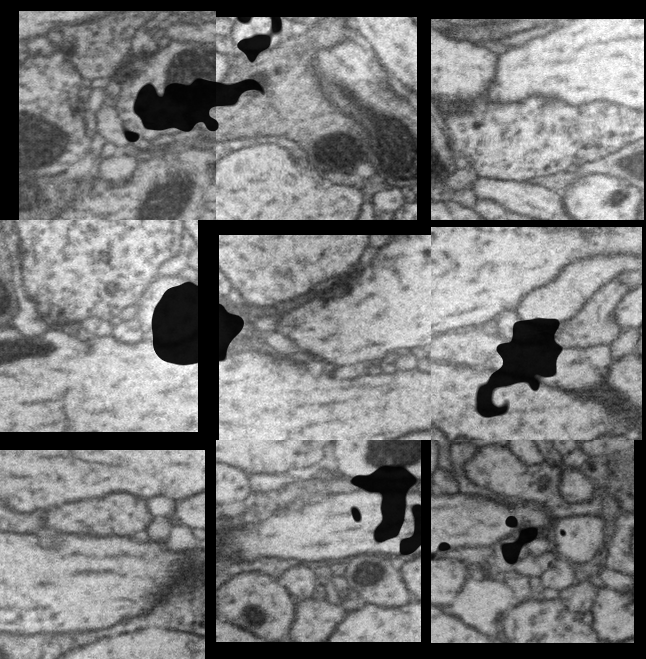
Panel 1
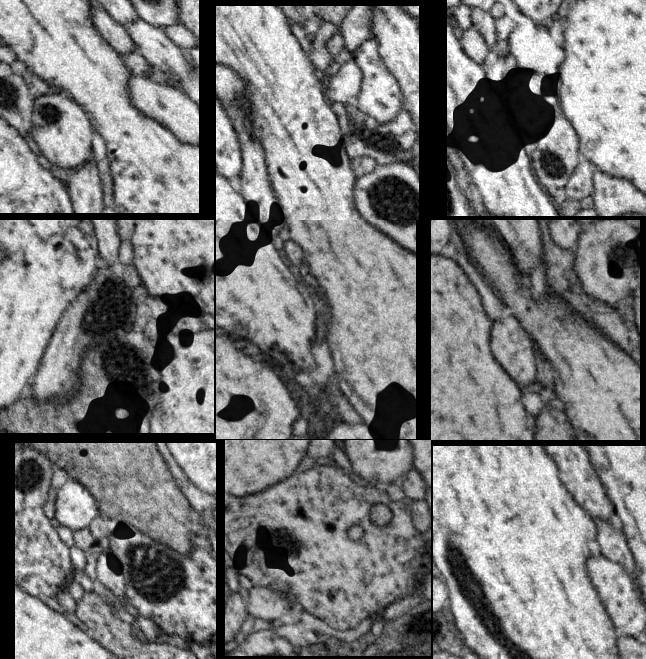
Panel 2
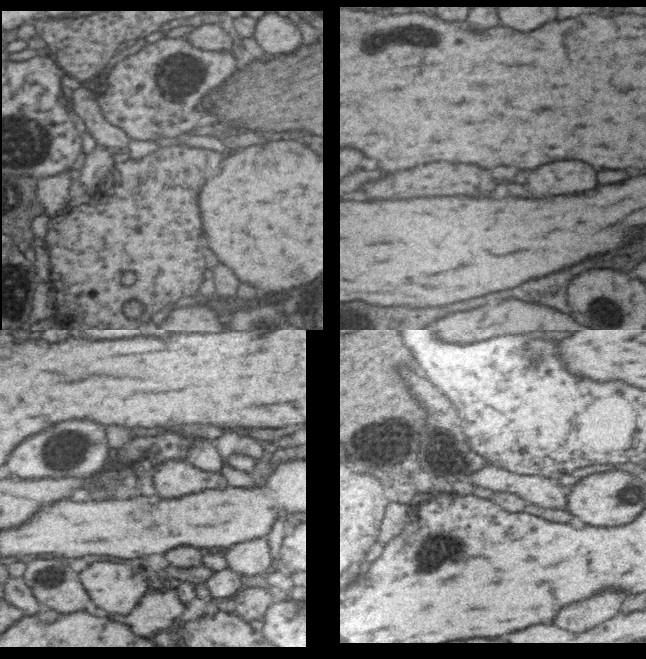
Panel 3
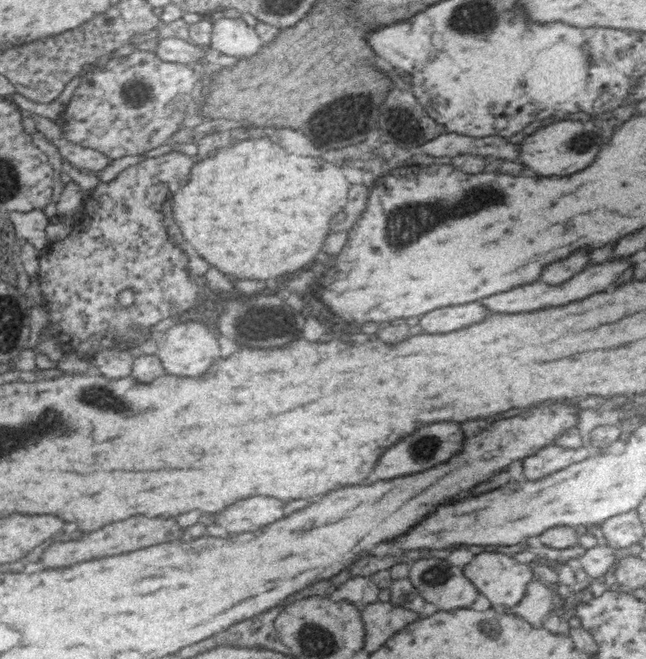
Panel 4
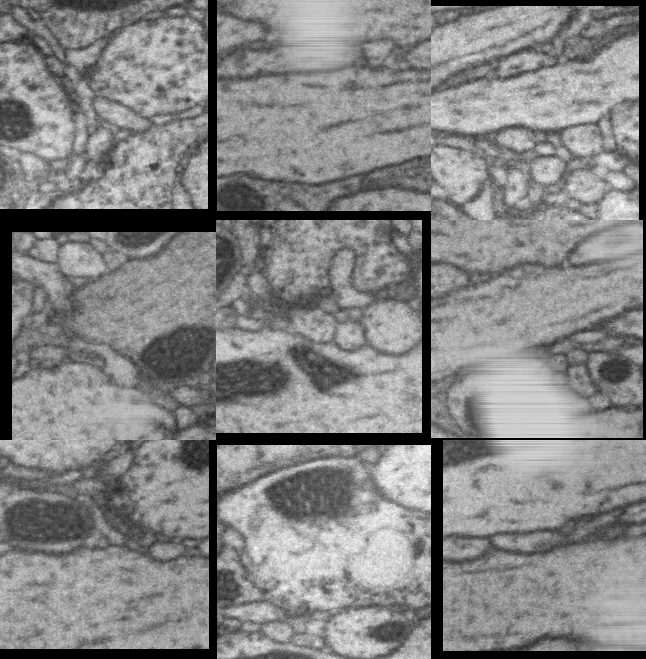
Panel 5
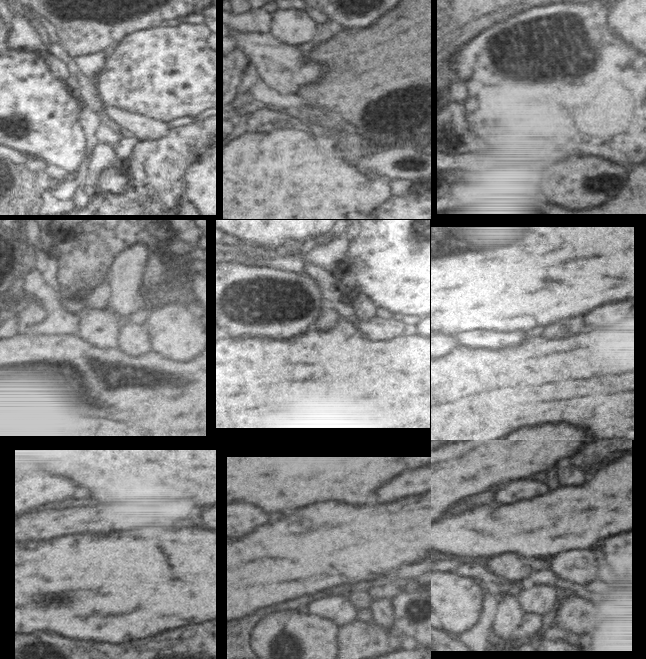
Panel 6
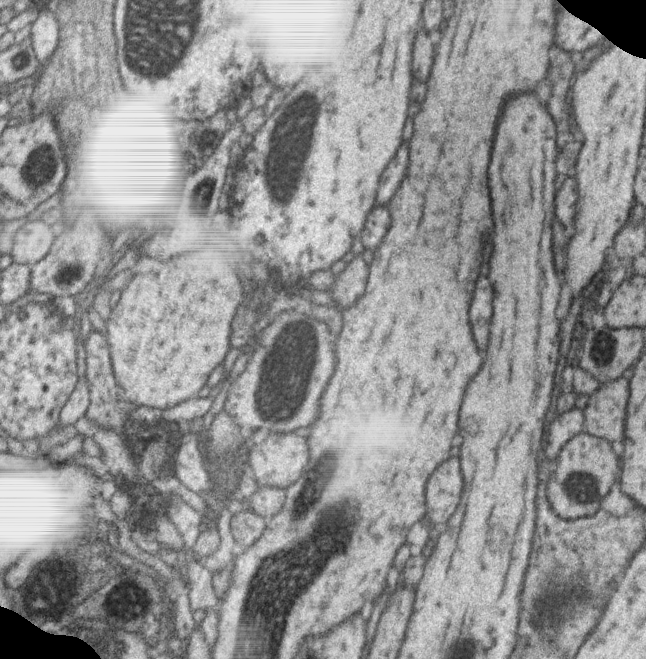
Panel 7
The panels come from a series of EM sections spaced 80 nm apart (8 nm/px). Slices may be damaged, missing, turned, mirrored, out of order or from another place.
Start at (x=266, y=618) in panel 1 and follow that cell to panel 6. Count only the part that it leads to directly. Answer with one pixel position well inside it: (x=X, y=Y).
(x=306, y=644)

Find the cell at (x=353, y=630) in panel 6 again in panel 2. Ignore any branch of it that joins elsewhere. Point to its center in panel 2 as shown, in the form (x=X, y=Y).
(x=611, y=196)

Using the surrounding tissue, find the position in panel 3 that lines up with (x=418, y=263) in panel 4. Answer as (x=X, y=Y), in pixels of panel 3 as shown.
(x=443, y=591)

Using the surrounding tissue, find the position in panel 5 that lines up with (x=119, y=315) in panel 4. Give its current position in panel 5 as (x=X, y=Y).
(x=330, y=277)

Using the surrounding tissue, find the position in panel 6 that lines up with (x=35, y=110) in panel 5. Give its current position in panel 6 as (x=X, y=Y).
(x=43, y=117)

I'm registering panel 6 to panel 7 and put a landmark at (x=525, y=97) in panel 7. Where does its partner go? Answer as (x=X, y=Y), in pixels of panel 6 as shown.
(x=604, y=430)

